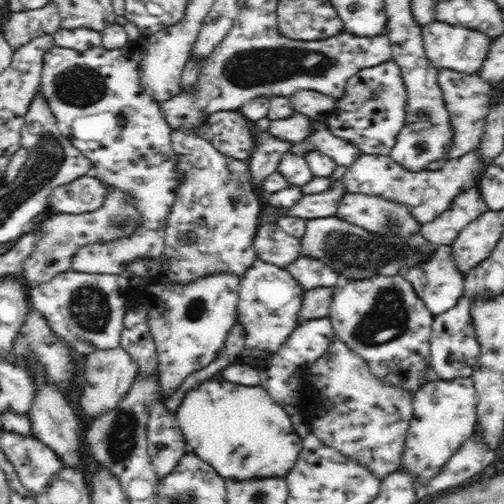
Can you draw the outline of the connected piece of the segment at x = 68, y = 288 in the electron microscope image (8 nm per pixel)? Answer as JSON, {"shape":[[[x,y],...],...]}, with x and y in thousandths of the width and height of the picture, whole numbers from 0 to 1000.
{"shape":[[[131,538],[103,556],[56,571],[58,603],[93,635],[99,651],[161,704],[236,690],[242,667],[246,611],[254,591],[246,563],[254,556],[240,546]]]}

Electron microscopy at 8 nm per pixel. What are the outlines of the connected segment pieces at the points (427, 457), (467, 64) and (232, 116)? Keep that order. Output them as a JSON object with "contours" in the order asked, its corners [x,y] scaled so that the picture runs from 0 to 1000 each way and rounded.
{"contours":[[[[935,748],[849,756],[819,784],[817,833],[802,873],[802,901],[794,931],[829,946],[829,972],[843,966],[857,946],[891,915],[942,855],[946,841],[946,778]]],[[[865,40],[839,52],[837,71],[845,111],[867,143],[875,137],[893,137],[893,141],[929,147],[948,145],[964,119],[976,83],[976,75],[950,60],[933,60],[923,52],[885,48]]],[[[476,220],[425,222],[403,240],[389,270],[421,284],[450,312],[490,317],[504,292],[502,244]]]]}

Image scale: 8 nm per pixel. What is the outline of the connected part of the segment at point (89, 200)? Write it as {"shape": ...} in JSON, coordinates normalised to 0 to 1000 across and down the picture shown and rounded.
{"shape":[[[185,343],[159,349],[135,365],[105,373],[95,389],[95,409],[99,417],[111,417],[111,425],[187,421],[206,405],[204,393],[214,375],[214,367]]]}

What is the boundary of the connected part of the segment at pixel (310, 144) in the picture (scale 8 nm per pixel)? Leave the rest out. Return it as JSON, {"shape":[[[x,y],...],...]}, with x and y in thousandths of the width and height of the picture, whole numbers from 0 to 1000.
{"shape":[[[639,254],[619,264],[599,284],[583,286],[571,304],[601,310],[607,300],[631,300],[659,313],[669,329],[687,331],[710,317],[716,308],[714,298],[702,286],[663,270],[651,254]]]}

